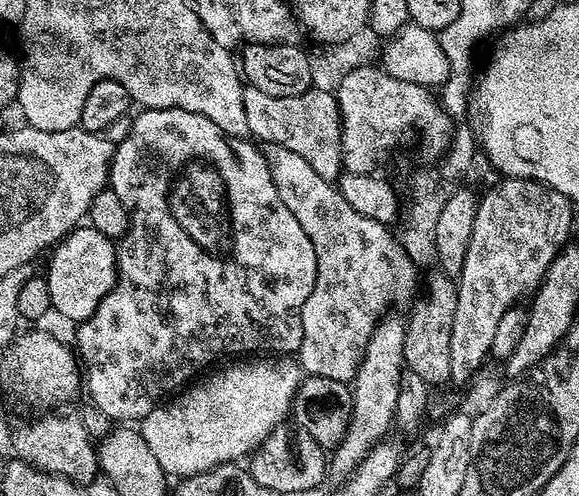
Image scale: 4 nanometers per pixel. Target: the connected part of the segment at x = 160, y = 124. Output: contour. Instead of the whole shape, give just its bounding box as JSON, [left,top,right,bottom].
[74,107,317,421]

